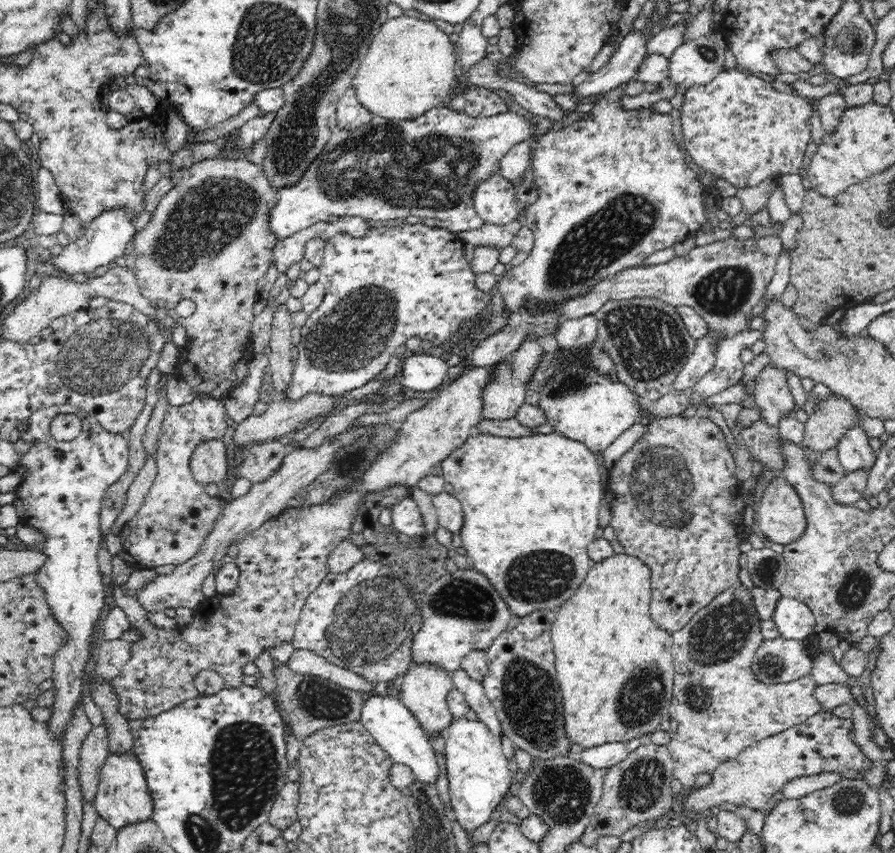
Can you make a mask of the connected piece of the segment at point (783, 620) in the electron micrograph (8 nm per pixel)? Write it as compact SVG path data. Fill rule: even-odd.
M784 597L773 614L774 623L781 636L791 640L806 640L816 626L815 616L800 600Z

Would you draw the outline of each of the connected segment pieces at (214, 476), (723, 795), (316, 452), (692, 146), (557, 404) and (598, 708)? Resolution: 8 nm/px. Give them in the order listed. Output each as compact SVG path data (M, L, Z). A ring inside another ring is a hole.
M222 439L206 440L195 446L190 456L190 470L200 484L218 484L228 473L226 446Z
M823 710L803 724L758 740L756 744L744 748L738 756L719 764L706 786L686 791L675 806L683 814L708 810L722 802L763 811L776 792L798 777L836 772L842 773L844 779L863 780L863 774L872 767L872 760L854 744L852 730L852 719L840 719L832 712Z
M352 425L347 430L337 434L334 440L327 439L322 442L318 448L308 449L298 445L297 449L292 448L289 453L284 451L281 467L273 475L261 483L252 483L250 490L244 496L233 499L232 502L223 503L222 516L218 516L212 532L208 534L208 538L204 540L200 550L196 552L196 556L192 556L184 564L178 565L171 574L158 575L152 582L148 582L142 590L134 592L139 604L148 613L164 612L168 608L177 609L180 607L196 610L205 600L204 594L202 594L203 582L212 572L214 564L224 558L228 546L234 543L238 544L239 540L242 540L242 537L245 537L249 532L262 526L267 520L278 516L279 512L288 507L287 502L292 497L330 468L338 448L352 444L356 438L366 436L372 430L374 430L374 425L365 427Z
M726 69L708 84L693 86L684 95L680 114L684 152L692 158L692 166L702 168L715 179L728 181L734 187L746 188L761 184L771 175L799 174L811 140L810 119L818 101L807 100L790 92L778 92L772 83L736 69Z
M588 314L588 316L580 316L580 318L570 318L561 320L554 332L556 342L558 342L557 350L563 352L563 358L567 362L557 373L545 380L544 386L540 392L539 407L544 411L546 422L553 426L556 432L578 440L593 452L601 453L606 450L620 434L628 430L640 417L640 404L645 404L638 394L630 391L622 381L612 381L608 375L602 375L600 371L596 371L586 359L584 354L588 350L590 344L594 344L598 336L598 323L596 315Z
M612 554L610 558L604 558L593 564L584 583L578 591L560 608L556 609L555 620L551 627L551 640L555 653L555 669L563 699L564 729L571 744L578 744L582 748L592 748L608 742L628 742L629 740L652 734L660 727L661 722L669 715L669 708L673 699L673 680L675 677L674 664L672 662L673 638L651 618L650 604L652 600L651 570L639 558L627 554Z

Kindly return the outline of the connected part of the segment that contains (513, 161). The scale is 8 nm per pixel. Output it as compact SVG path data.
M532 139L516 144L506 153L499 163L498 174L504 179L516 183L519 178L527 177L530 171L530 158L532 158Z

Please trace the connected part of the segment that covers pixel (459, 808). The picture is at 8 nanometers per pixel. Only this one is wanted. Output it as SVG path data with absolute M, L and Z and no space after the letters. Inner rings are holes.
M455 718L446 728L445 750L446 770L452 817L462 828L474 831L486 824L496 812L496 806L514 792L512 771L508 769L508 759L502 753L501 739L496 737L480 720Z

